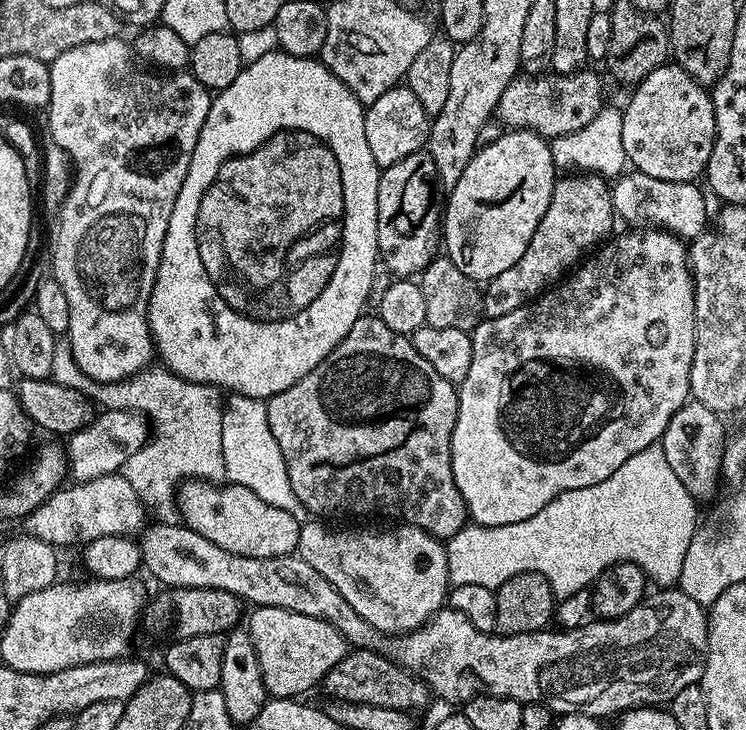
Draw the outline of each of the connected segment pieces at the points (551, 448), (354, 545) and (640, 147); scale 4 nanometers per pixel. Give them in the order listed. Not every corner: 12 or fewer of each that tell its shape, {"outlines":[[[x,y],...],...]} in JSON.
{"outlines":[[[613,235],[472,329],[475,523],[610,478],[688,403],[696,280]],[[412,525],[328,530],[297,555],[385,634],[450,591],[447,547]],[[675,62],[622,108],[627,163],[655,180],[705,175],[709,89]]]}

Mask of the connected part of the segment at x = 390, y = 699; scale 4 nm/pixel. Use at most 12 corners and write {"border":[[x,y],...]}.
{"border":[[352,650],[322,681],[347,704],[417,710],[430,689],[371,650]]}

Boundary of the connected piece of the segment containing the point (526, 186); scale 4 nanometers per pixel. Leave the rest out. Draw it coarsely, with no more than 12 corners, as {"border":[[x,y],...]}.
{"border":[[536,132],[479,147],[446,196],[447,259],[477,282],[526,254],[558,167]]}

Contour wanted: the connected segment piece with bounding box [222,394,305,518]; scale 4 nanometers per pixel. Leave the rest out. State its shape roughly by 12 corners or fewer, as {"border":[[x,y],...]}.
{"border":[[259,396],[222,414],[226,477],[305,515]]}

